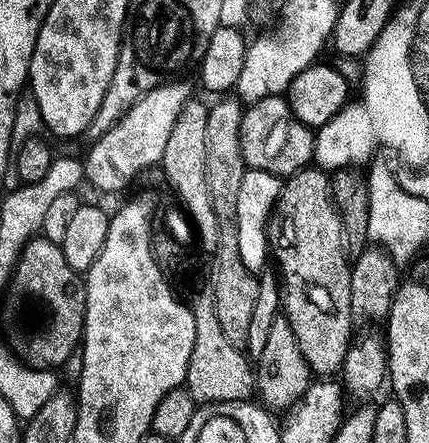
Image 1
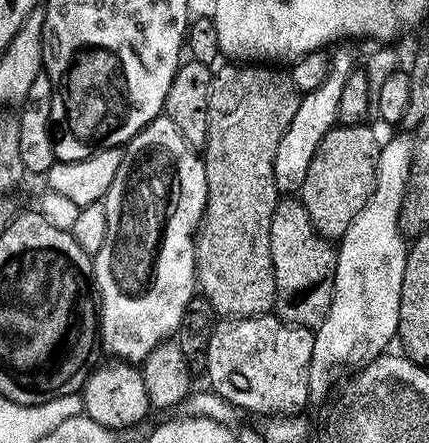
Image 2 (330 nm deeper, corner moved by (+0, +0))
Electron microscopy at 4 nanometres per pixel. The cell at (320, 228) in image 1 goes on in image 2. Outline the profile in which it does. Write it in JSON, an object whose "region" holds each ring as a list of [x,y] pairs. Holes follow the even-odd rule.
{"region":[[[337,123],[335,128],[331,128],[326,138],[322,138],[318,150],[314,150],[314,158],[310,158],[310,170],[306,170],[306,178],[298,187],[298,198],[306,206],[317,233],[333,242],[339,241],[341,236],[346,234],[347,228],[354,222],[359,212],[364,210],[367,200],[375,190],[375,171],[378,170],[382,140],[376,137],[374,129],[368,127],[367,123]]]}

